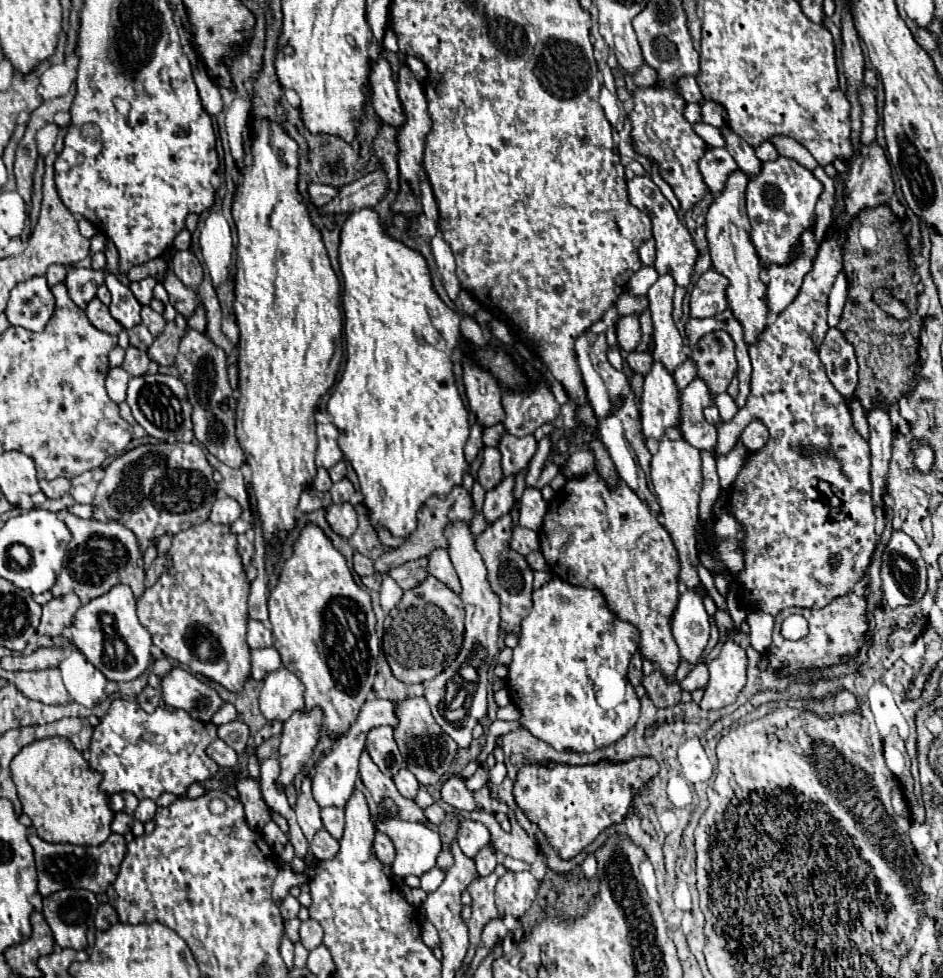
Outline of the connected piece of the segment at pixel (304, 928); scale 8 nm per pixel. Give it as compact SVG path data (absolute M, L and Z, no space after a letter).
M314 919L302 921L302 925L300 925L300 943L302 943L308 951L312 951L312 949L316 949L318 945L322 945L322 937L324 937L324 931L322 931L322 927L318 925L318 921L314 921Z

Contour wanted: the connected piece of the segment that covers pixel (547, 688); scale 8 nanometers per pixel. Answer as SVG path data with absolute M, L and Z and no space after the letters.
M552 579L548 585L536 589L532 595L532 611L522 621L520 641L506 677L510 697L522 715L520 723L534 737L558 751L596 751L622 739L640 713L640 699L626 679L628 663L638 649L638 641L638 629L610 613L604 597L596 589L574 587L560 579Z

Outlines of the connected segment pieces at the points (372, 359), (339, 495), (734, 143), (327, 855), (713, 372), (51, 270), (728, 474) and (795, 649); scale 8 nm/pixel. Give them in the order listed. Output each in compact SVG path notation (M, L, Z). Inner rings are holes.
M360 209L348 215L348 219L342 225L340 231L340 249L338 249L338 261L340 261L340 271L344 277L344 295L342 295L342 305L344 305L344 339L346 339L346 367L344 373L340 377L340 381L334 387L334 393L328 401L328 413L332 415L332 423L338 429L344 429L342 437L340 437L340 449L344 453L344 457L352 463L362 493L364 493L364 505L370 509L370 521L376 527L386 527L394 537L406 537L408 533L412 533L416 529L416 513L418 509L424 505L424 501L430 495L438 495L438 497L446 497L450 493L452 487L462 485L462 475L468 467L466 459L464 459L464 445L468 439L468 411L462 403L462 397L456 389L456 381L454 381L454 373L452 373L452 351L460 341L460 315L468 315L468 313L458 313L452 311L450 307L446 307L446 303L438 297L438 293L432 287L432 277L426 265L426 259L410 249L408 245L404 245L402 241L396 241L394 237L390 237L386 233L384 221L380 219L380 215L374 209Z
M344 477L342 481L332 485L330 495L332 495L332 503L344 503L344 501L348 501L354 495L354 485Z
M722 127L722 133L724 133L724 137L726 137L726 149L728 149L728 153L736 159L736 163L738 163L738 167L752 179L752 177L756 177L758 175L758 169L762 169L762 161L756 157L756 153L754 153L754 149L746 143L746 141L742 141L742 137L738 137L730 127Z
M320 829L310 843L310 851L318 861L332 859L338 853L338 841L326 829Z
M712 331L692 347L692 359L698 367L698 377L704 379L714 395L720 395L736 375L734 341L726 331Z
M50 265L50 267L48 267L48 271L46 271L48 285L52 287L52 285L56 285L56 283L64 281L66 273L68 273L68 271L66 271L66 267L64 267L64 265Z
M738 443L728 455L724 457L716 457L716 463L718 463L718 475L720 475L720 485L724 491L730 489L730 485L734 483L742 463L746 459L746 449L742 443Z
M848 595L848 597L838 597L824 609L802 609L802 607L790 607L778 613L776 625L774 625L774 635L772 635L772 645L768 647L768 657L770 665L780 669L782 665L788 667L788 671L794 669L810 669L810 667L826 667L832 663L838 663L844 657L850 657L858 651L858 647L864 643L864 633L868 631L866 625L866 597L862 595ZM788 615L802 615L808 621L808 635L798 641L788 641L780 635L780 625Z

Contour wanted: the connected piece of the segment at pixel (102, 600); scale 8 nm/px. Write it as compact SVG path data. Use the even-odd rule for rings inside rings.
M116 585L106 595L86 603L70 625L72 643L112 681L132 681L150 665L152 637L136 617L136 597L128 585Z

